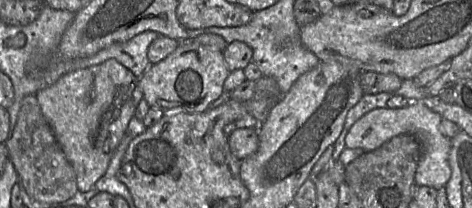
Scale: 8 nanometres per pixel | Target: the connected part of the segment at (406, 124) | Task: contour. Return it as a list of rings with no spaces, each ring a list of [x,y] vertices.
[[[411,102],[403,108],[375,108],[362,116],[350,129],[346,136],[346,147],[362,148],[366,152],[375,150],[400,134],[412,134],[419,138],[423,152],[415,173],[415,183],[419,186],[429,186],[435,189],[445,187],[451,178],[451,168],[448,157],[451,149],[451,139],[440,131],[443,117],[424,103]]]

